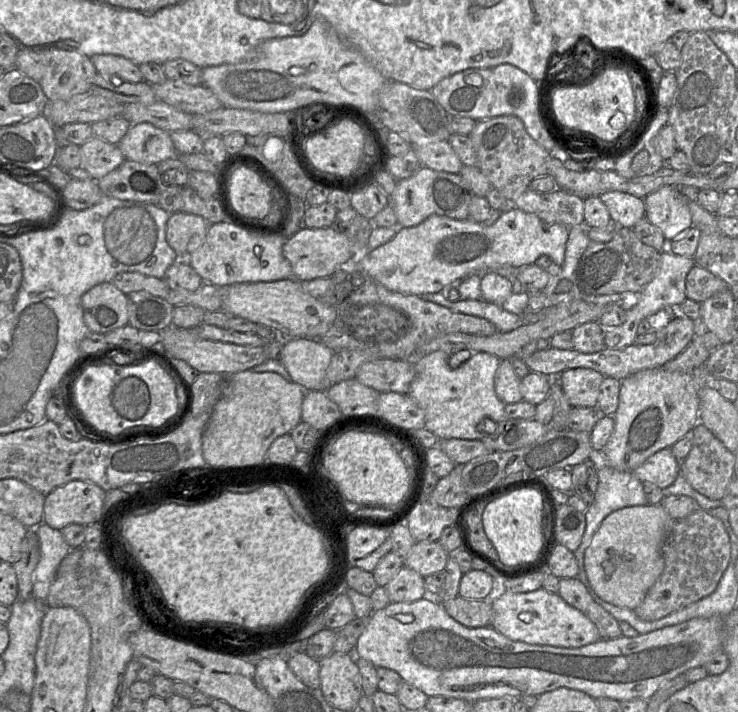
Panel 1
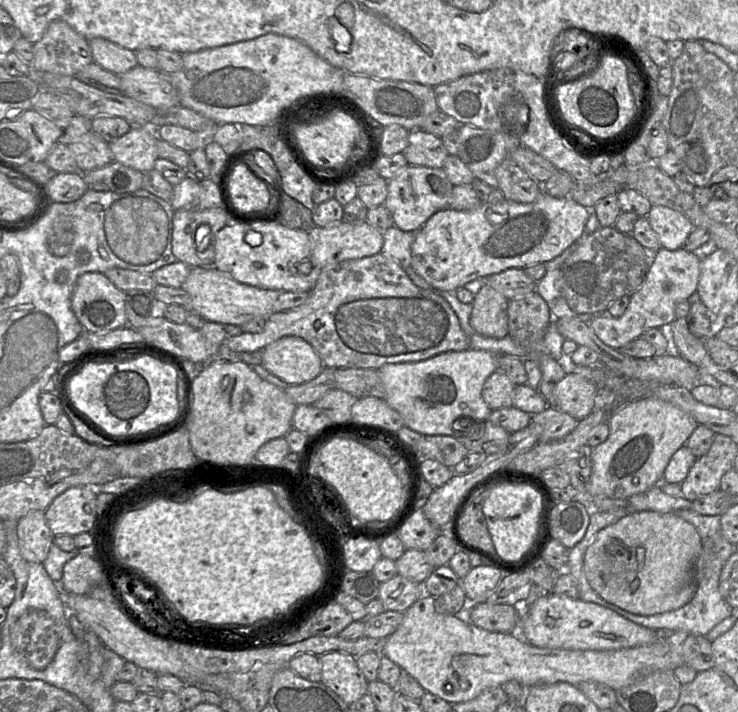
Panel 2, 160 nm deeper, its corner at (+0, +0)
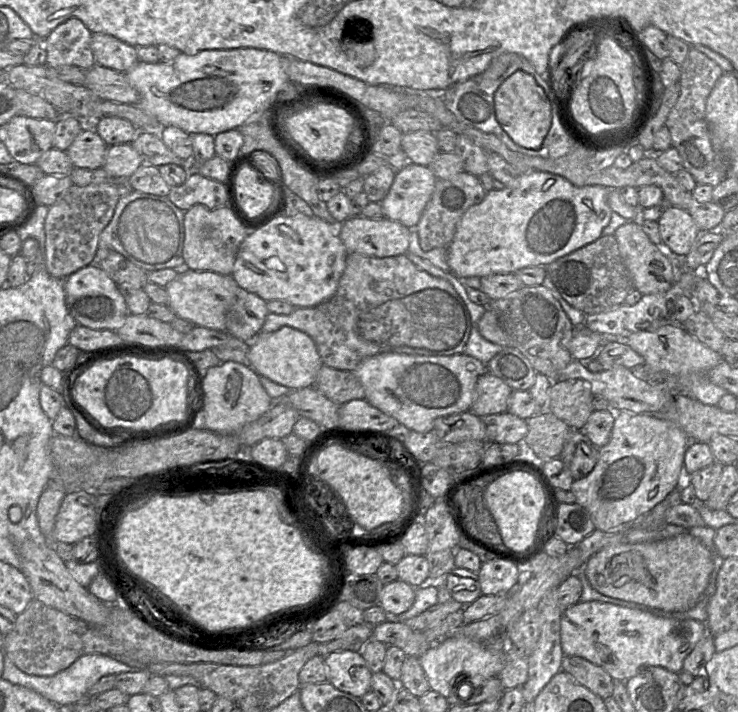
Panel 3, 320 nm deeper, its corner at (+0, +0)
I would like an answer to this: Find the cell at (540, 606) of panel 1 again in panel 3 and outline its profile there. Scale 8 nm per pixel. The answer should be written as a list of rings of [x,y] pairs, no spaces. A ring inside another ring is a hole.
[[[578,602],[562,611],[561,647],[565,656],[579,656],[603,668],[615,681],[625,682],[642,668],[658,666],[679,673],[685,657],[707,634],[706,623],[657,617],[610,603]]]

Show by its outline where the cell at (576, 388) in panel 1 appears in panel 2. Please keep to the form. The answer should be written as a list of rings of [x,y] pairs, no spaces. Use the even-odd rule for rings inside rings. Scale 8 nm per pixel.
[[[567,373],[553,391],[553,404],[577,421],[587,417],[594,410],[597,387],[579,373]]]

